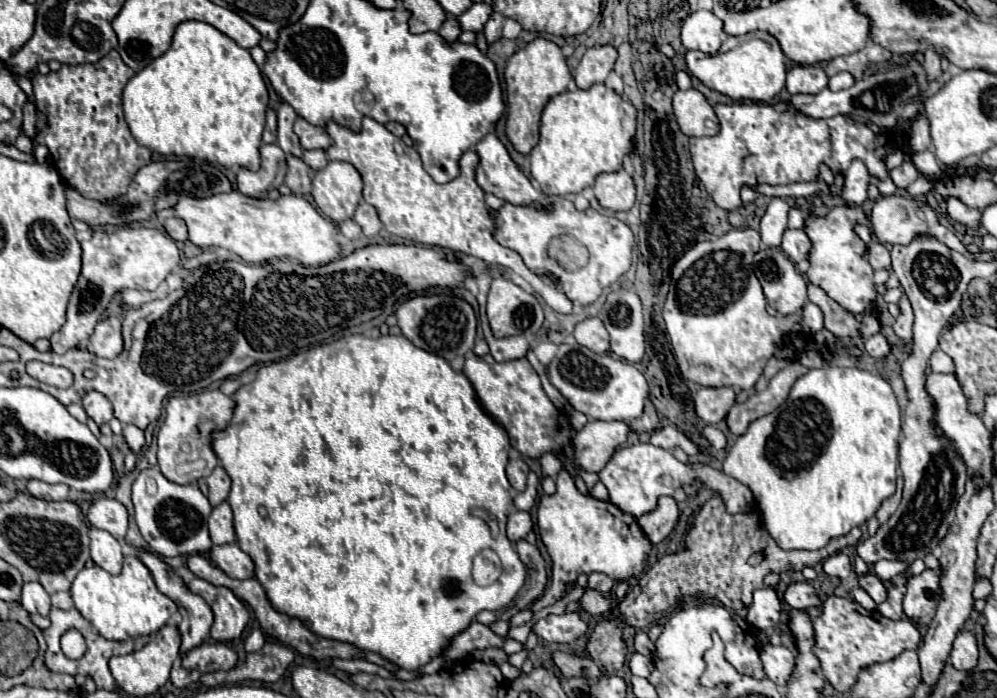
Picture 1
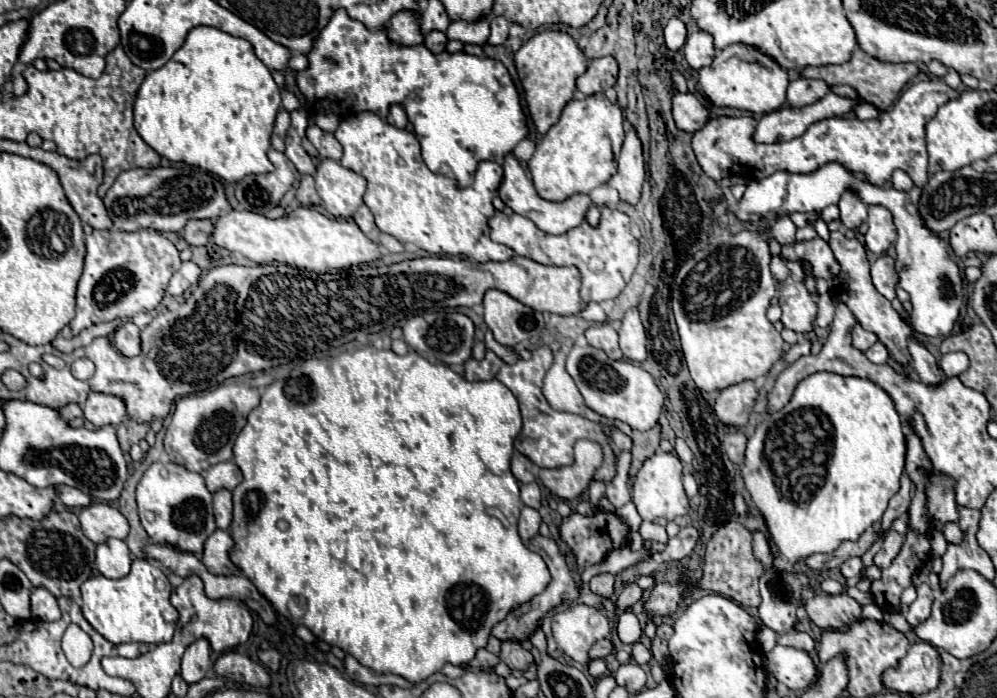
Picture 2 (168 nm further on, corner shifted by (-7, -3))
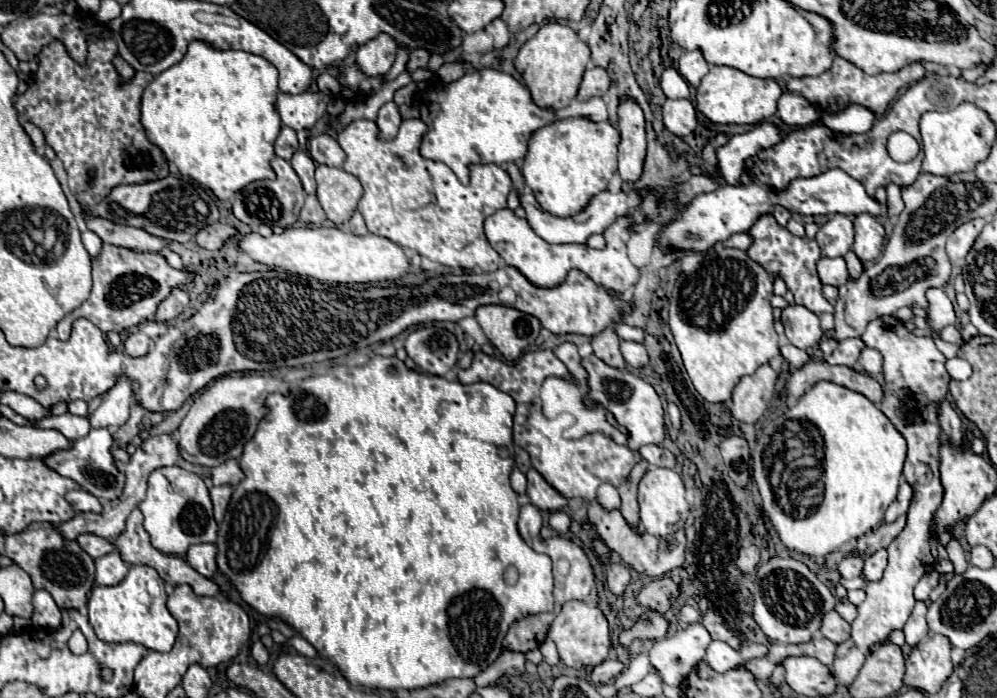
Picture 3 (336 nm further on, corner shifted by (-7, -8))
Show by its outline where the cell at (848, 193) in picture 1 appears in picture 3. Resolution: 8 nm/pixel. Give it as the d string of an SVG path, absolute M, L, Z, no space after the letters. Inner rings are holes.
M831 215L819 229L817 243L825 257L843 257L853 245L853 223L845 215Z

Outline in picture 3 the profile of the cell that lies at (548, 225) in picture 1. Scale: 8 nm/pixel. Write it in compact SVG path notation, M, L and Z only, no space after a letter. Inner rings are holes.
M501 209L489 217L485 221L485 235L487 235L487 241L491 243L491 247L501 255L505 265L519 269L519 273L523 273L537 287L557 287L559 283L565 281L565 277L571 269L579 269L579 271L587 273L597 285L617 293L621 299L630 302L635 290L635 283L639 279L637 267L627 257L631 221L633 221L633 217L617 219L617 223L613 223L613 227L607 227L607 231L603 233L607 247L601 251L589 249L587 245L551 245L551 243L543 241L531 229L527 219L517 217L511 209Z

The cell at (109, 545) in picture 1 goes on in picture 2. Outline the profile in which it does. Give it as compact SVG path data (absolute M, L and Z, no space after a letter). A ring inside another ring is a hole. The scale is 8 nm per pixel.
M109 538L101 544L97 544L97 570L107 576L107 578L123 578L129 574L131 568L131 558L129 558L129 548L123 540Z

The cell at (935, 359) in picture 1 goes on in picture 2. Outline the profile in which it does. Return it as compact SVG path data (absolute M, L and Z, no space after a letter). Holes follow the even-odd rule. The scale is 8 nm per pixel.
M949 352L949 354L943 354L939 366L945 372L945 376L959 376L961 372L967 370L969 358L965 352Z

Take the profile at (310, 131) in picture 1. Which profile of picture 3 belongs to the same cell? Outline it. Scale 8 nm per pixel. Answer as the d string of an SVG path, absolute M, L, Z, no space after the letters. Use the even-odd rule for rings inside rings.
M321 133L309 141L309 155L315 163L329 167L341 167L345 161L345 151L337 143L337 139L327 133Z

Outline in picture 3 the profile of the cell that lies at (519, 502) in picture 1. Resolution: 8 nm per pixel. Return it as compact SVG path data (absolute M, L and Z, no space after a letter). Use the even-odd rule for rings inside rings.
M513 467L513 473L511 473L511 487L513 487L513 491L515 491L515 493L525 495L527 479L525 479L525 475L523 475L523 473L521 473L517 467Z

